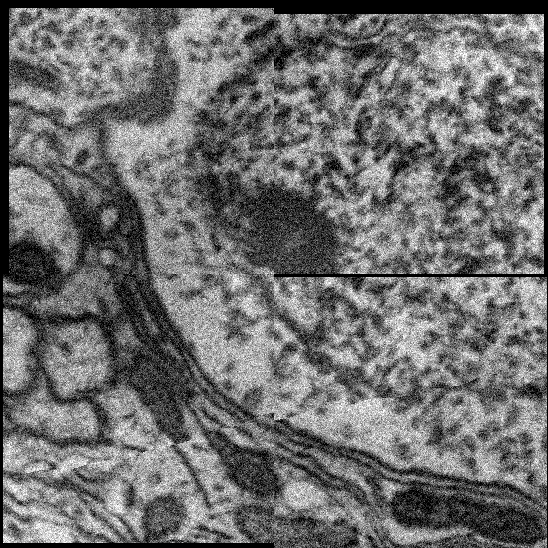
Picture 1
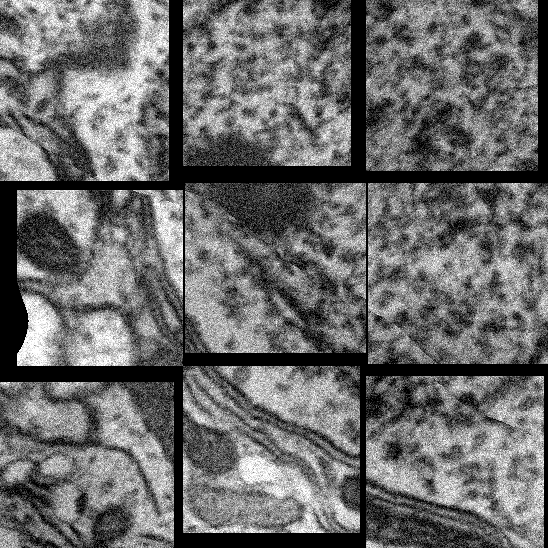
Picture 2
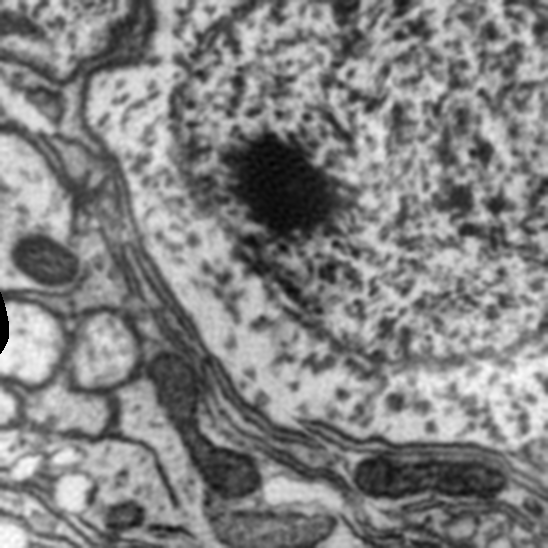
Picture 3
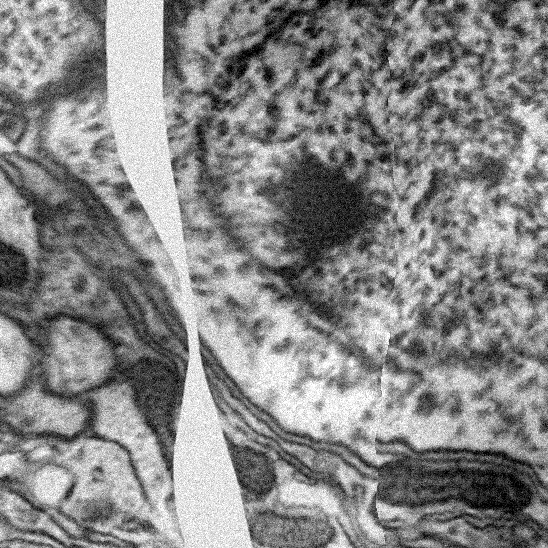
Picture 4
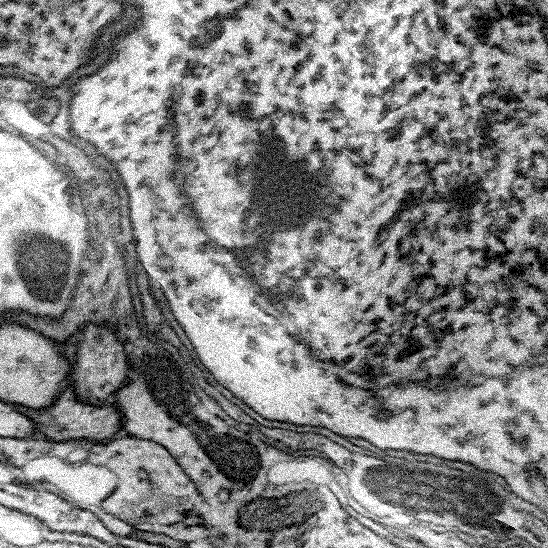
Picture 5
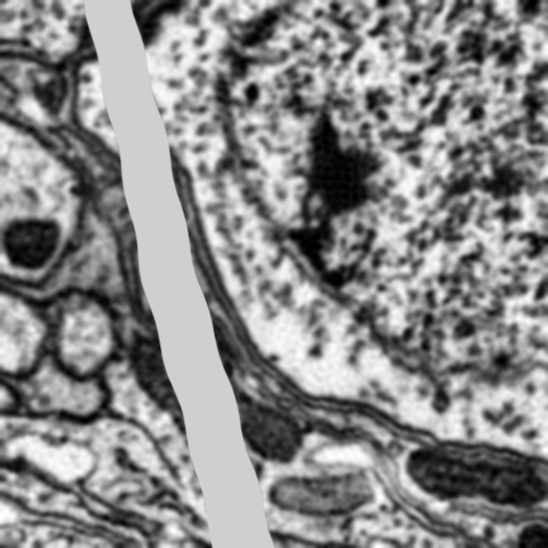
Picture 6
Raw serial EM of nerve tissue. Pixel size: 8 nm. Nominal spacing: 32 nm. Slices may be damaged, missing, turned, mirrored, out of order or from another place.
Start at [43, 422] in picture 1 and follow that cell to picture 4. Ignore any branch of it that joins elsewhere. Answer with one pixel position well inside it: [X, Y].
[33, 410]

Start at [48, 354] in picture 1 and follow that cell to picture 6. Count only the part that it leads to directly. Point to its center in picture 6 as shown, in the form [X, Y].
[86, 339]

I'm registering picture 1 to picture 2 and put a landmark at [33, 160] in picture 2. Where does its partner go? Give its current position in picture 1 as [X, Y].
[46, 198]

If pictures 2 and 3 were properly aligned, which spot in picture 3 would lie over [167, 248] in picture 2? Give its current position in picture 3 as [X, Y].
[140, 222]

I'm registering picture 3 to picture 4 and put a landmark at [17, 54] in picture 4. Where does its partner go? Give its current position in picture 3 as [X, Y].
[47, 25]

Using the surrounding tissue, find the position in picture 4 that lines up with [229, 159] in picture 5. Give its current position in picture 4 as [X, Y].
[260, 179]

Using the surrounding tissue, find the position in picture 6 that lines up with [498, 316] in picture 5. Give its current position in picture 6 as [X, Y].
[546, 303]

